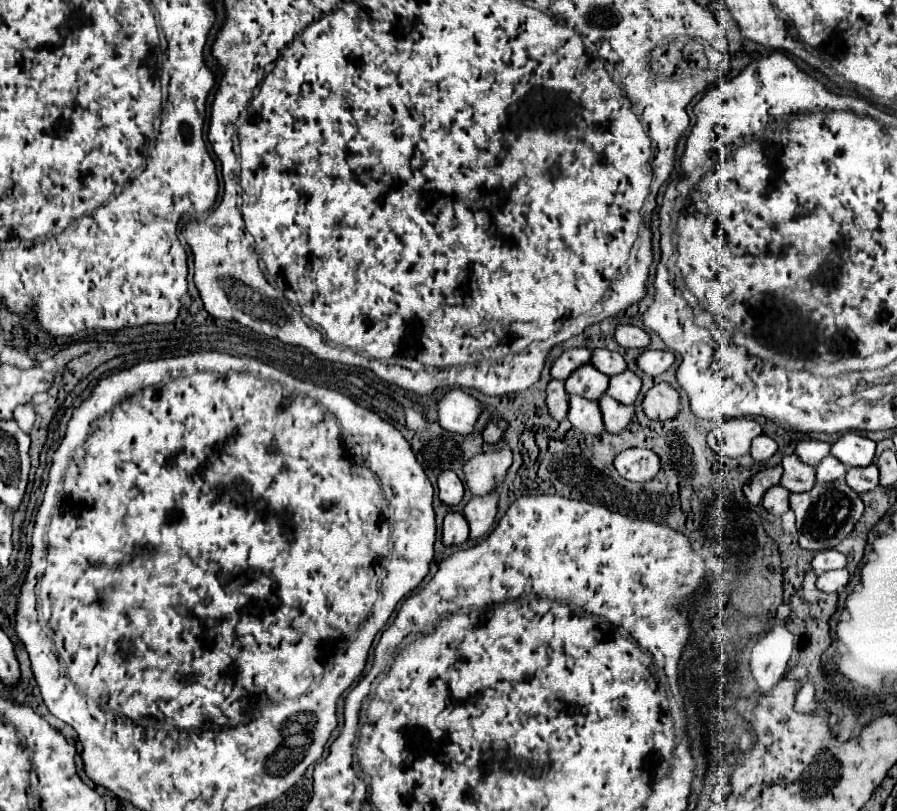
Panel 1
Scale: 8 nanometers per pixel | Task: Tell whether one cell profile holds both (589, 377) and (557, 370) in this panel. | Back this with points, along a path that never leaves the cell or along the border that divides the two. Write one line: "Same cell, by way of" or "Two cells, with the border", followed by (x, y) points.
Two cells, with the border (565, 381), (568, 379), (568, 376), (570, 376), (570, 374), (572, 374), (572, 372), (576, 370), (576, 368), (579, 368), (584, 364), (591, 363)

